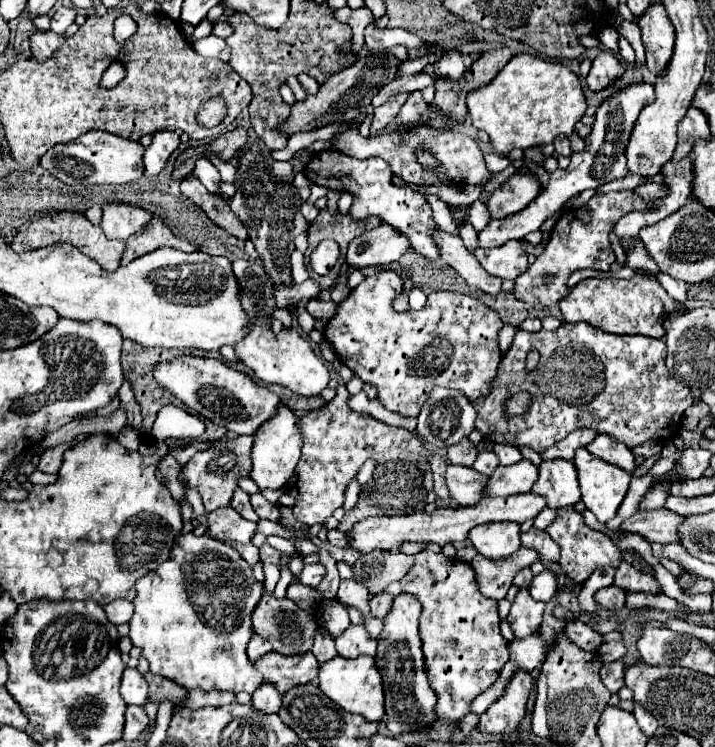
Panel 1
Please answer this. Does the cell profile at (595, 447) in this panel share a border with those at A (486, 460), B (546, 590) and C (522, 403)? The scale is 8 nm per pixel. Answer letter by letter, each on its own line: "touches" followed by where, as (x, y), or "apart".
A: apart
B: apart
C: apart

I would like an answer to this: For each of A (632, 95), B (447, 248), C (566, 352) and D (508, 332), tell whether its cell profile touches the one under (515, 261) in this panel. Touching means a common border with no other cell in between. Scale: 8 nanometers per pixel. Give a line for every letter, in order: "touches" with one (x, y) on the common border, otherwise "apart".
A: touches (498, 245)
B: touches (483, 267)
C: apart
D: apart

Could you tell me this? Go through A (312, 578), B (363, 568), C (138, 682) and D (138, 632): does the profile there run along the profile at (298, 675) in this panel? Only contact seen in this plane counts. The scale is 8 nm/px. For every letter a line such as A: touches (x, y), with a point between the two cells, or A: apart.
A: apart
B: apart
C: apart
D: touches (257, 672)

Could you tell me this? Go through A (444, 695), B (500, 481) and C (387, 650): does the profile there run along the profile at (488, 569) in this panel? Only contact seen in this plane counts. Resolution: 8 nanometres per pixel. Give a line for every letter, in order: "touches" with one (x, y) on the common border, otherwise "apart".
A: touches (477, 585)
B: apart
C: apart

